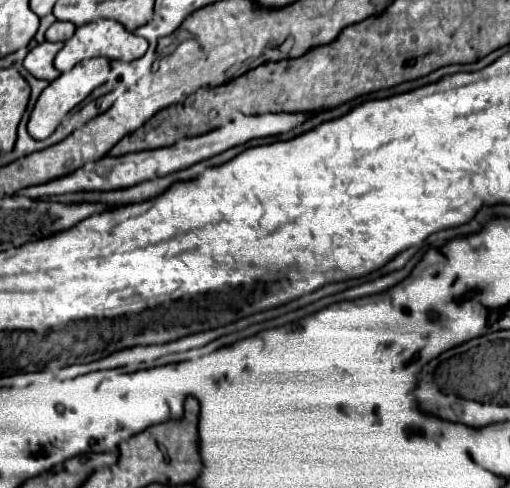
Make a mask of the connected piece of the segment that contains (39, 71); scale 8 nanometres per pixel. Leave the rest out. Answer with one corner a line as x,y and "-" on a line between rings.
42,41
40,45
32,47
28,51
28,55
24,57
24,69
36,77
36,79
44,79
44,81
52,81
60,75
60,71
56,71
54,67
54,57
56,53
62,49
62,43
50,43
50,41

